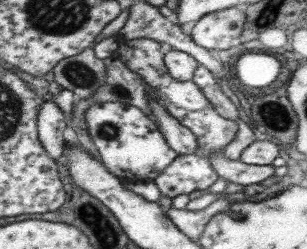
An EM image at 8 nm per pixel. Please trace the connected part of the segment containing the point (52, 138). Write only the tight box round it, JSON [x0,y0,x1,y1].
[36,99,67,160]

